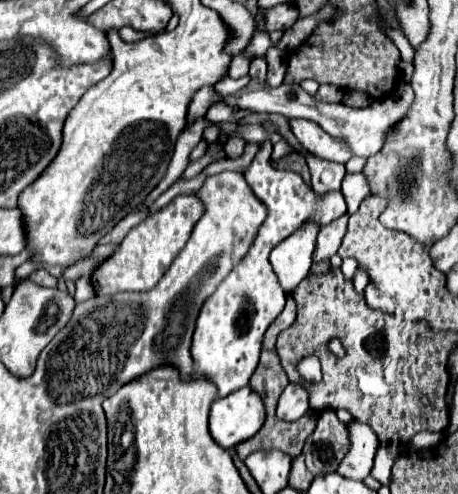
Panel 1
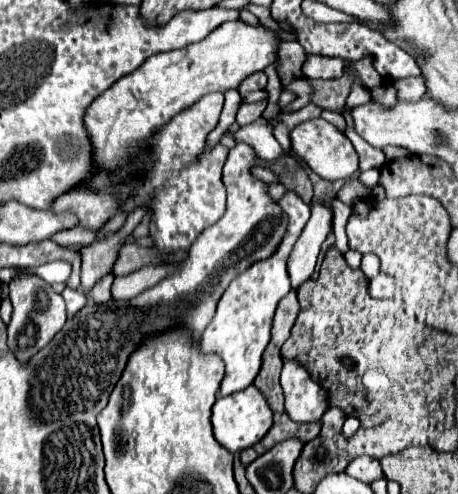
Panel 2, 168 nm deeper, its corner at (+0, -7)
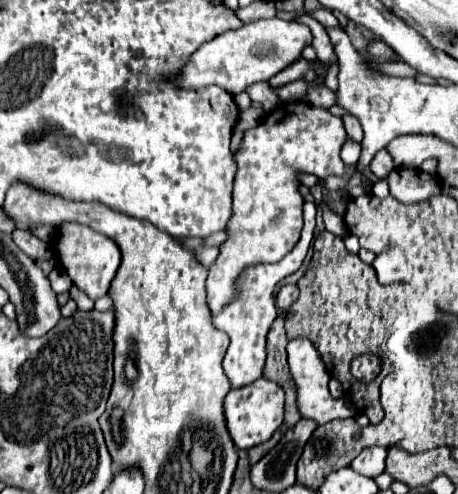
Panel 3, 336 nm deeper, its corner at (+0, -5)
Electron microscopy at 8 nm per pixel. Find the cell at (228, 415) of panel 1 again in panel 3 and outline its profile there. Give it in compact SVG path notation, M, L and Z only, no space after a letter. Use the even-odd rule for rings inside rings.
M262 376L244 388L230 390L226 396L226 402L224 402L224 412L226 412L228 432L234 440L234 444L242 450L248 450L252 446L258 446L258 444L270 440L272 434L284 422L284 390L280 384L270 382Z

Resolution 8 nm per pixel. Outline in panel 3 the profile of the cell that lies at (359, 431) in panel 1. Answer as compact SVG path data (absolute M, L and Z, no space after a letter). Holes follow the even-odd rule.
M372 446L368 450L362 450L356 460L352 460L352 468L358 470L360 474L364 476L370 476L370 478L376 478L378 474L382 474L386 470L386 456L388 456L388 450L386 448L378 448L378 446Z

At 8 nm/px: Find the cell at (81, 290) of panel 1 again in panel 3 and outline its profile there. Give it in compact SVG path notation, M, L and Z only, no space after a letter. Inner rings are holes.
M64 222L58 226L58 238L56 238L54 250L56 250L56 258L62 270L70 276L74 286L86 292L92 300L98 300L108 292L110 282L120 266L120 250L110 238L106 238L100 232L94 232L92 228L84 224Z

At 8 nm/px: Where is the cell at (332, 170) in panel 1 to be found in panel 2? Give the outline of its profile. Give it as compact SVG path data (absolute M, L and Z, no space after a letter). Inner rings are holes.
M332 200L312 202L310 210L312 216L288 256L288 276L292 282L292 290L298 290L312 276L320 254L320 246L332 232L332 220L334 220Z

